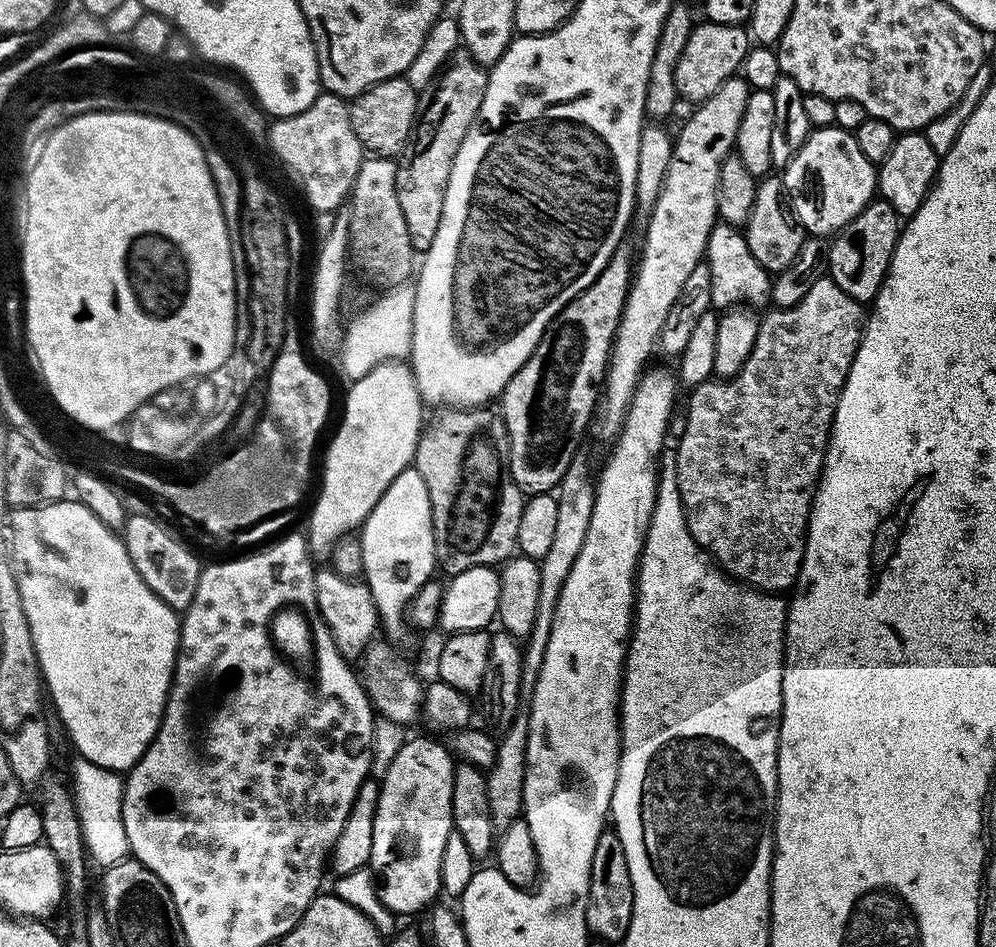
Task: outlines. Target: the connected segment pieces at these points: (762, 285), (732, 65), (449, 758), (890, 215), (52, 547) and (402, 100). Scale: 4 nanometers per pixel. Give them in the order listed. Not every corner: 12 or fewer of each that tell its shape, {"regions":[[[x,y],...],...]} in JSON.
{"regions":[[[717,222],[706,263],[717,309],[769,303],[770,273]],[[695,25],[674,82],[685,101],[710,98],[741,71],[744,26]],[[408,738],[367,867],[401,917],[441,895],[454,756]],[[879,198],[831,237],[827,275],[871,305],[901,231]],[[79,499],[7,513],[50,704],[127,773],[180,620]],[[404,76],[372,84],[348,104],[365,153],[399,157],[418,90]]]}

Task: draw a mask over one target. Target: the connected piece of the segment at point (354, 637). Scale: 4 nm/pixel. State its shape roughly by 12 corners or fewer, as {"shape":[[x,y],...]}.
{"shape":[[315,573],[336,649],[359,661],[380,624],[367,583]]}

